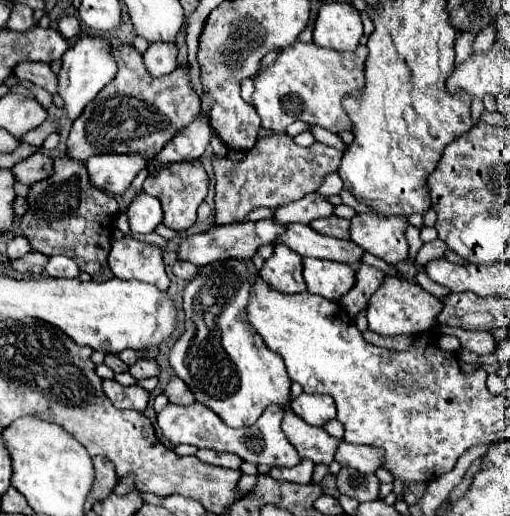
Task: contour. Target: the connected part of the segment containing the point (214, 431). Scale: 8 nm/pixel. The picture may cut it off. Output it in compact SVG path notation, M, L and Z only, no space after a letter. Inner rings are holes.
M168 403L160 413L158 413L158 425L164 431L164 437L172 443L172 445L180 445L180 443L188 443L194 445L198 449L214 449L214 451L228 451L228 453L236 453L238 457L242 457L248 463L254 465L270 465L270 467L294 467L296 463L302 461L302 457L294 451L294 447L288 443L286 435L280 429L282 423L282 415L284 409L278 405L272 405L264 411L264 415L250 427L240 427L240 429L232 429L228 425L224 425L224 421L208 407L204 407L202 403L192 403L186 407L180 405L172 405Z

